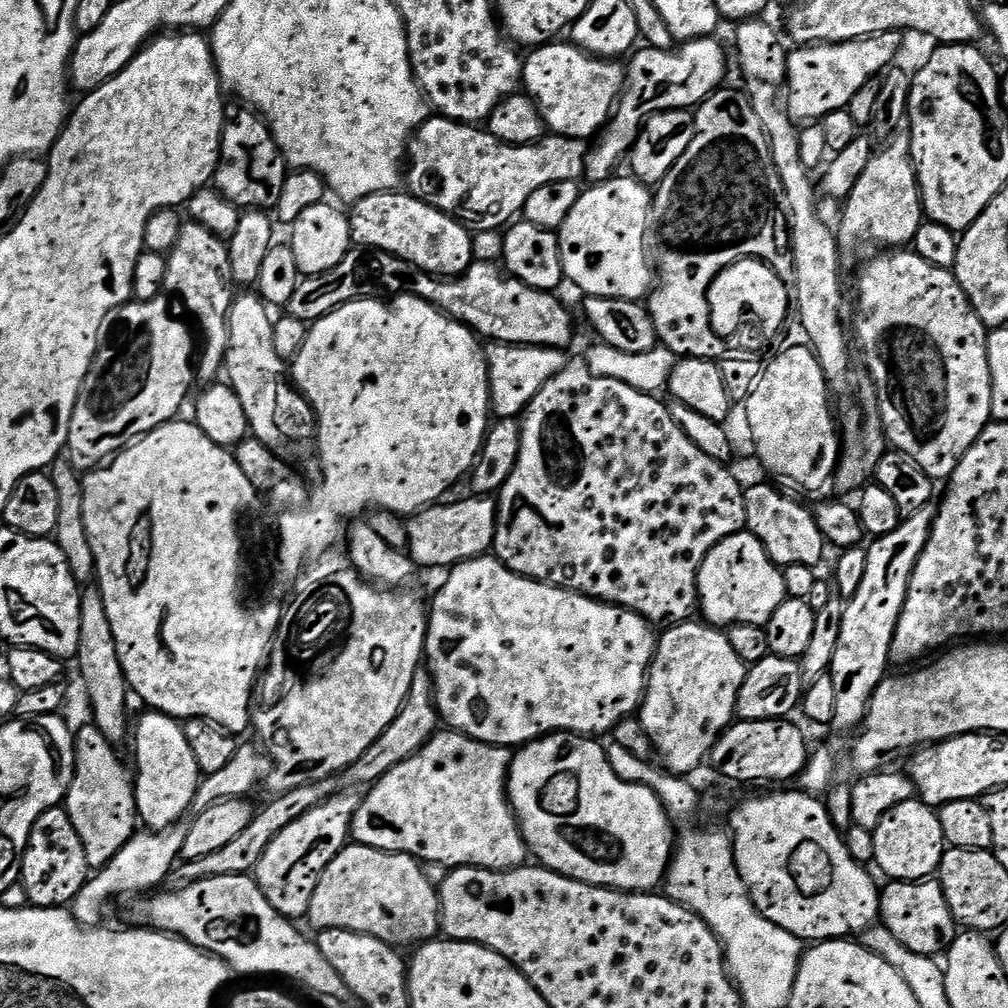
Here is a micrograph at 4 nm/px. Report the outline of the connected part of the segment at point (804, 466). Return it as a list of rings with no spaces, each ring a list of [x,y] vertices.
[[[811,347],[788,348],[780,352],[772,361],[767,361],[764,373],[760,375],[758,386],[749,394],[743,405],[748,415],[748,432],[756,447],[756,456],[776,476],[816,492],[824,483],[833,479],[836,465],[842,451],[842,440],[838,435],[838,424],[832,421],[832,408],[828,405],[830,389],[822,374],[822,366]]]

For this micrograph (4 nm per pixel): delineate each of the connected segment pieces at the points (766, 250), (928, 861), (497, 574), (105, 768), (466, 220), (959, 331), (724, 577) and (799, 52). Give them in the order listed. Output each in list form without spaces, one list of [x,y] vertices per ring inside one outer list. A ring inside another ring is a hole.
[[[717,90],[713,92],[707,100],[703,100],[695,109],[694,115],[698,131],[694,142],[690,142],[690,147],[686,150],[686,154],[682,154],[682,158],[678,158],[678,162],[674,162],[670,174],[666,174],[666,178],[662,178],[662,182],[655,185],[652,198],[652,215],[650,217],[650,236],[653,241],[656,239],[654,268],[658,273],[658,283],[653,287],[646,300],[646,307],[654,322],[656,338],[661,345],[673,351],[678,358],[702,358],[703,360],[715,360],[717,362],[725,359],[724,346],[726,346],[726,340],[720,337],[711,326],[711,312],[708,305],[708,291],[711,288],[711,284],[724,270],[740,260],[753,258],[753,260],[772,262],[779,252],[787,253],[790,248],[788,209],[784,202],[782,178],[778,178],[778,170],[774,170],[774,158],[770,154],[768,135],[764,133],[762,122],[758,118],[758,114],[754,114],[754,106],[745,93],[740,90],[737,90],[737,92],[724,91]]]
[[[919,798],[894,806],[878,822],[874,838],[874,864],[893,880],[927,880],[939,869],[946,851],[942,822],[937,809]]]
[[[485,554],[461,564],[453,564],[446,586],[435,592],[431,600],[428,612],[428,633],[424,643],[424,660],[426,671],[432,676],[436,710],[440,714],[441,721],[451,731],[461,732],[464,736],[474,738],[478,742],[498,744],[501,748],[507,749],[523,746],[531,740],[548,736],[552,732],[577,732],[579,736],[600,738],[603,737],[603,732],[604,735],[611,733],[615,724],[633,715],[644,701],[644,688],[648,685],[648,668],[652,665],[652,659],[656,653],[658,636],[653,625],[628,608],[619,608],[617,604],[604,604],[600,600],[591,600],[588,596],[565,588],[555,588],[553,584],[543,584],[537,580],[519,576],[511,572],[492,554]]]
[[[95,724],[74,733],[76,769],[66,797],[66,807],[74,830],[86,846],[89,869],[99,870],[109,864],[137,831],[136,786],[133,773],[120,761],[117,745],[112,744]]]
[[[436,114],[416,129],[416,135],[408,145],[406,188],[422,202],[442,210],[447,216],[455,216],[473,233],[495,232],[511,225],[523,213],[526,201],[530,199],[530,194],[534,194],[534,190],[550,186],[550,182],[579,181],[584,176],[588,150],[589,145],[585,141],[555,134],[545,135],[536,144],[507,144],[494,138],[483,127],[459,124],[456,120]]]
[[[884,250],[876,256],[864,269],[860,272],[860,281],[857,282],[856,288],[860,291],[860,297],[856,300],[856,336],[854,332],[854,340],[860,343],[860,348],[864,351],[864,356],[868,359],[868,372],[870,375],[870,383],[876,387],[876,402],[880,405],[880,420],[884,423],[884,435],[887,443],[893,449],[902,454],[910,454],[910,458],[914,458],[914,462],[918,462],[918,466],[922,466],[922,470],[926,470],[926,474],[934,482],[947,481],[952,471],[958,466],[960,459],[966,454],[966,450],[970,450],[970,446],[974,446],[976,439],[982,434],[982,430],[992,420],[992,379],[990,378],[990,362],[988,361],[988,333],[989,329],[982,322],[982,318],[978,318],[978,314],[974,310],[974,306],[970,302],[970,298],[966,298],[966,294],[962,290],[962,286],[956,281],[955,271],[947,268],[939,268],[938,266],[930,266],[930,262],[926,262],[926,258],[922,258],[915,250]]]
[[[745,530],[718,542],[698,569],[699,611],[704,612],[707,623],[727,630],[733,624],[749,624],[759,628],[767,626],[774,618],[774,610],[782,606],[788,596],[781,565],[775,564],[766,554],[762,542]]]
[[[883,32],[877,36],[863,36],[861,40],[841,44],[809,44],[789,51],[786,85],[788,115],[797,122],[820,122],[832,112],[845,111],[862,86],[873,83],[874,78],[897,63],[896,55],[904,44],[904,38],[899,32]]]

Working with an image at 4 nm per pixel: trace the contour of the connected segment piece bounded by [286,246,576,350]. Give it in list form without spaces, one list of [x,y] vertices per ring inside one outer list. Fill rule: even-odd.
[[[363,246],[349,248],[346,258],[342,258],[334,270],[303,277],[298,290],[294,290],[286,305],[286,312],[299,320],[315,322],[343,304],[387,296],[422,298],[422,302],[430,302],[430,306],[451,320],[467,324],[485,341],[497,344],[521,344],[524,348],[555,350],[570,347],[576,336],[572,314],[556,292],[543,292],[526,286],[526,282],[507,275],[499,263],[476,260],[462,276],[441,278],[394,254]]]

